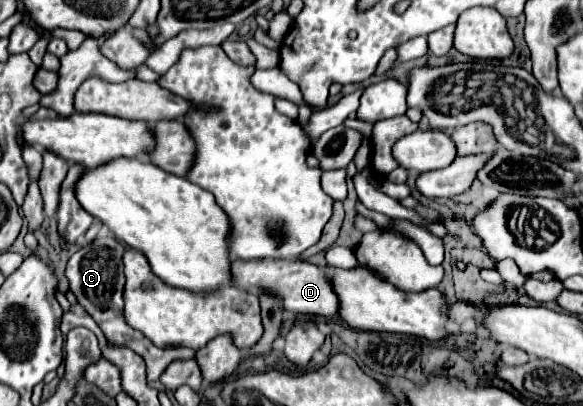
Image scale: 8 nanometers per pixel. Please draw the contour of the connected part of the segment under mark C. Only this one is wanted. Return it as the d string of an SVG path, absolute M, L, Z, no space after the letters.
M99 235L93 243L81 247L77 253L71 255L65 275L69 279L69 287L75 293L79 305L97 321L105 337L115 345L127 345L139 353L147 363L147 381L157 381L161 373L167 369L169 363L175 359L191 359L195 355L193 349L161 349L153 345L141 331L133 329L123 315L123 287L125 287L125 273L123 273L123 253L125 243L115 239L113 235Z

